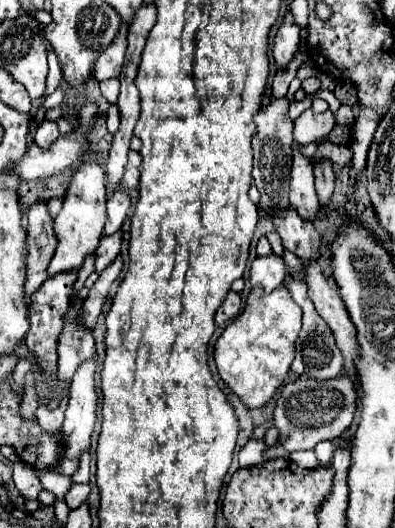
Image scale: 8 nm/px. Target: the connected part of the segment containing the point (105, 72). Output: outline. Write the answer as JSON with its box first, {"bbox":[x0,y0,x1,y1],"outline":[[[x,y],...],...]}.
{"bbox":[91,27,127,81],"outline":[[[121,27],[113,43],[93,61],[93,71],[91,75],[97,81],[105,81],[111,77],[121,75],[123,59],[125,59],[125,49],[127,49],[127,27]]]}

